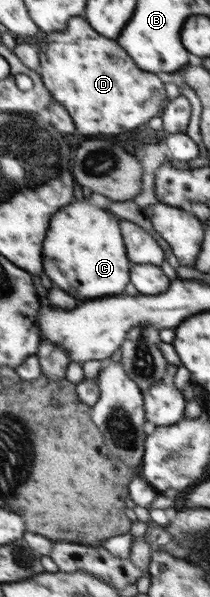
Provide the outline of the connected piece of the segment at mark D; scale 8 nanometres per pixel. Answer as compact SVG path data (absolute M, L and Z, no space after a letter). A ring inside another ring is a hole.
M77 16L71 19L68 28L62 32L46 34L46 39L38 44L42 58L39 74L43 76L44 84L48 84L52 96L68 108L78 130L84 136L120 134L126 130L134 130L156 116L161 117L167 104L165 77L140 70L136 62L130 58L128 51L116 42L117 39L109 39L103 34L98 34L90 24L86 17Z

